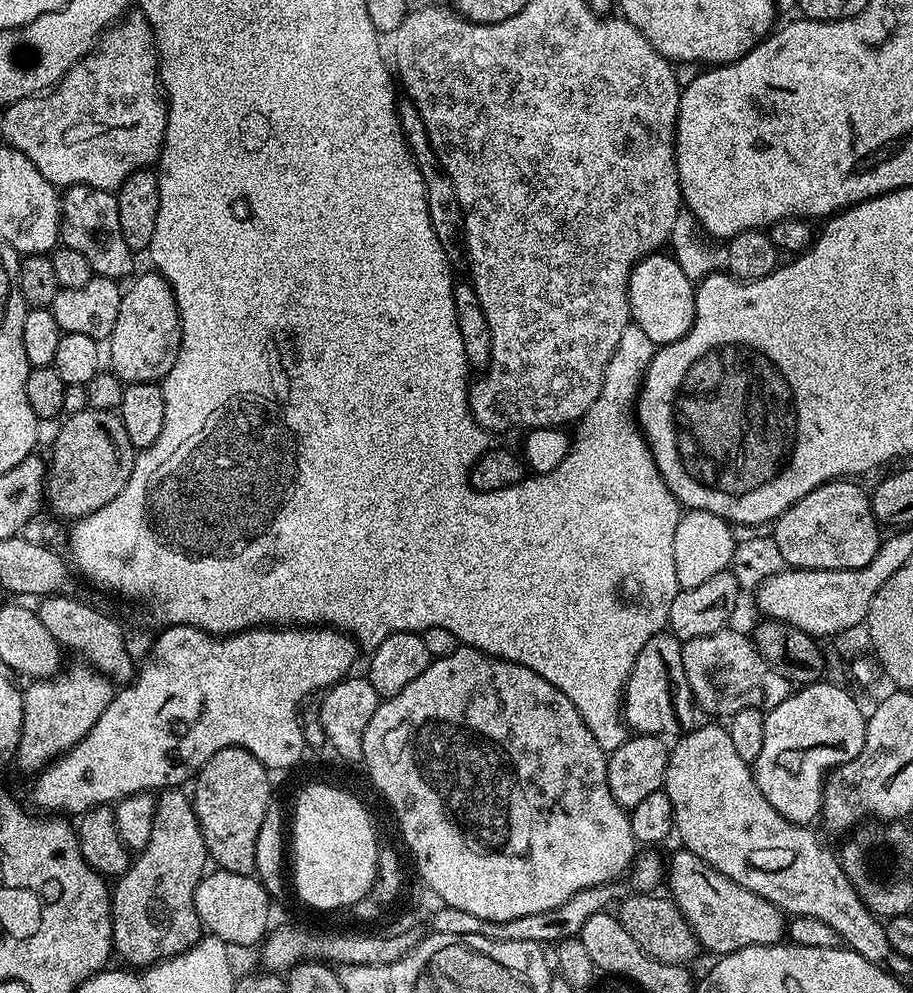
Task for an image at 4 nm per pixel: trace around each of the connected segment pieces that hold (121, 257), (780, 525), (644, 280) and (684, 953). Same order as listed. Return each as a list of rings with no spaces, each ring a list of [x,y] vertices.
[[[70,184],[63,189],[60,197],[60,238],[59,243],[70,250],[78,250],[78,254],[90,262],[93,273],[119,281],[132,268],[134,254],[130,246],[126,246],[126,238],[122,238],[122,222],[118,222],[118,202],[115,195],[107,188],[91,188],[85,184]]]
[[[841,478],[818,486],[775,520],[770,535],[787,567],[854,570],[866,566],[878,554],[882,528],[872,513],[869,493],[856,484]]]
[[[654,252],[632,267],[628,279],[628,311],[631,323],[637,324],[653,344],[673,344],[690,330],[696,317],[694,282],[682,272],[673,255]]]
[[[628,894],[619,901],[618,919],[620,925],[642,946],[642,950],[648,956],[653,956],[655,960],[660,960],[663,964],[683,964],[691,965],[691,960],[696,955],[701,955],[702,949],[694,930],[686,922],[682,910],[667,895],[661,894]]]

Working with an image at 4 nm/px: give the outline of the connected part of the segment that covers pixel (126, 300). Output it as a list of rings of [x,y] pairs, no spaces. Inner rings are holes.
[[[147,271],[123,289],[118,322],[106,341],[110,371],[125,385],[163,381],[180,349],[180,311],[172,287],[159,272]]]

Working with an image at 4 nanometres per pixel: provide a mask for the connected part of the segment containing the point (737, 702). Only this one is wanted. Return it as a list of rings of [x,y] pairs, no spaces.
[[[726,627],[721,632],[683,641],[683,645],[682,666],[686,670],[686,682],[690,682],[692,699],[695,700],[696,707],[701,713],[709,712],[712,715],[709,717],[730,718],[738,714],[738,710],[751,708],[767,710],[786,702],[786,698],[790,698],[793,694],[792,681],[782,678],[782,674],[778,674],[778,670],[774,670],[774,666],[770,666],[770,662],[766,662],[762,654],[758,654],[756,643],[752,641],[751,635],[735,633],[734,630]]]

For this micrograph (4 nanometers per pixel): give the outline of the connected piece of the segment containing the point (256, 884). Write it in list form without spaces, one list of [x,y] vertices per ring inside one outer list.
[[[212,870],[201,876],[194,894],[194,906],[201,925],[229,946],[259,945],[263,941],[270,928],[268,903],[268,892],[255,875],[243,876],[223,870]]]

